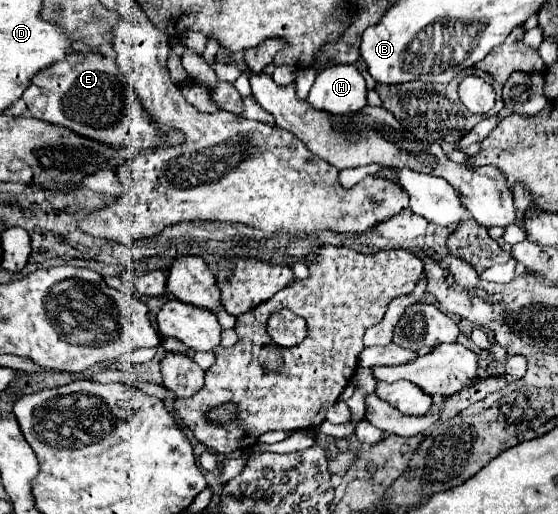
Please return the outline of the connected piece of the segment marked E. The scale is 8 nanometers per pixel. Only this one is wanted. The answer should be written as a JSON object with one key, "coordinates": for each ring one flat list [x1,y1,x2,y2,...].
{"coordinates":[[73,51,67,59,39,71,21,99,27,103,31,117,53,125,63,125,81,137,91,137,109,147,141,151,159,145,177,145,183,141,183,135,177,131,161,137,157,125,151,117,147,117,137,97,119,97,121,83,127,83,127,79,119,71,115,59,99,53]]}

